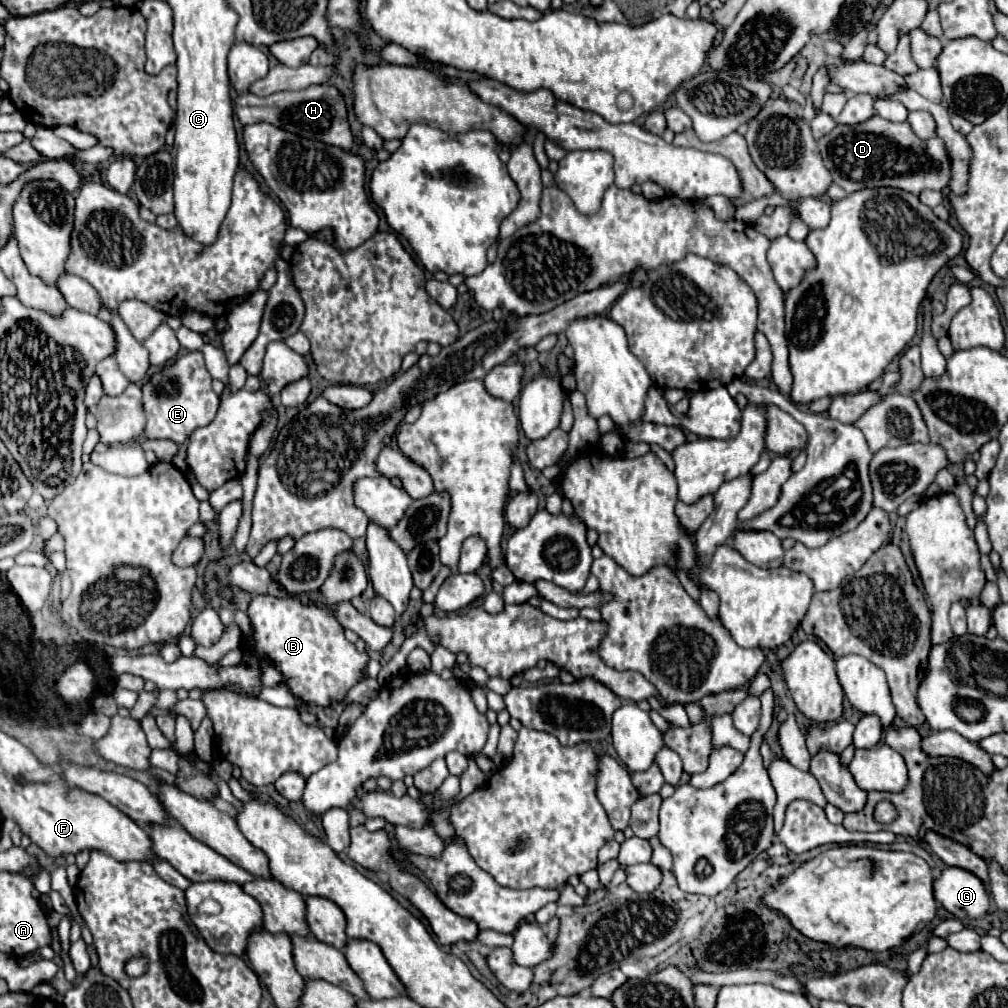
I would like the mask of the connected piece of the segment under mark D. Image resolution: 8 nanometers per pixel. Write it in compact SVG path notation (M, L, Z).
M879 115L857 125L837 125L831 133L819 139L819 153L833 177L833 183L843 187L847 193L865 187L899 187L915 195L925 189L943 191L949 187L953 175L951 157L941 137L923 141L913 133L907 121L891 123Z

